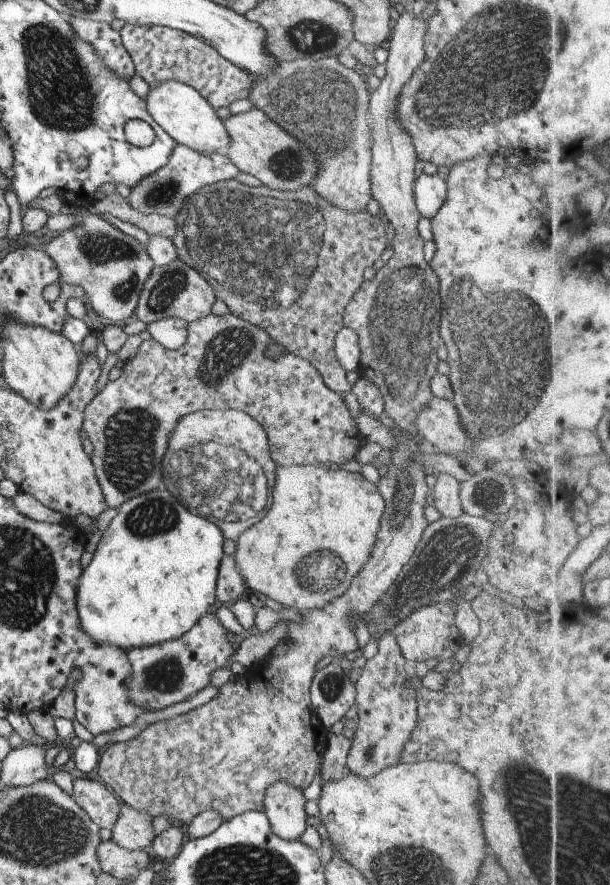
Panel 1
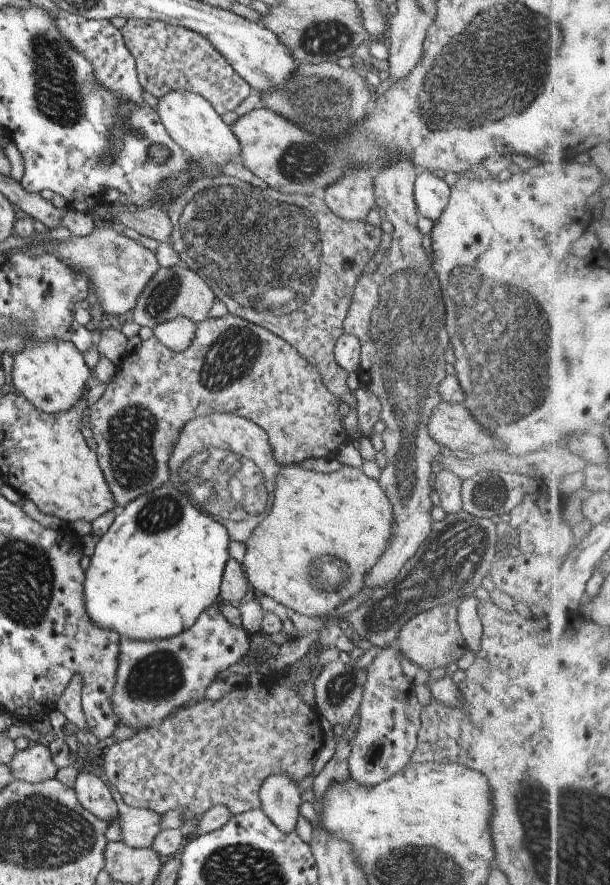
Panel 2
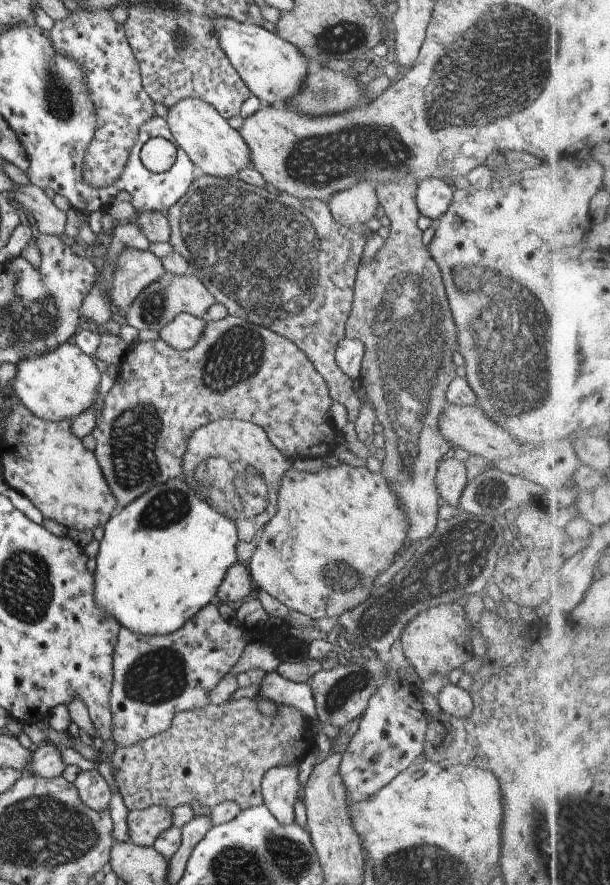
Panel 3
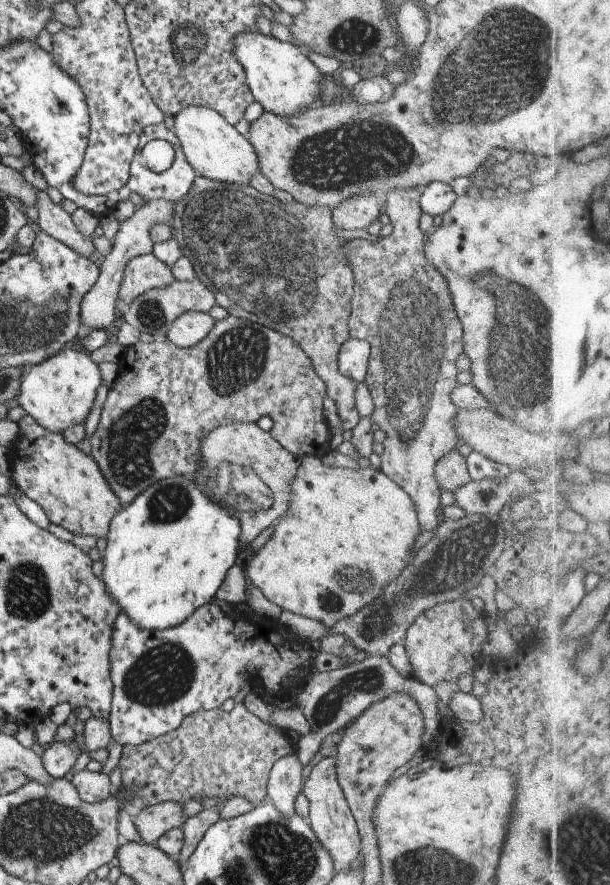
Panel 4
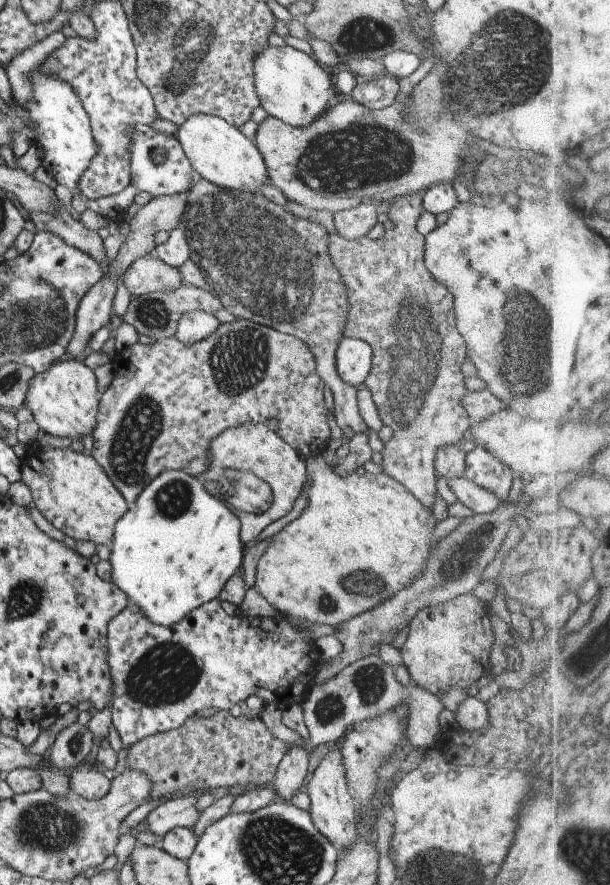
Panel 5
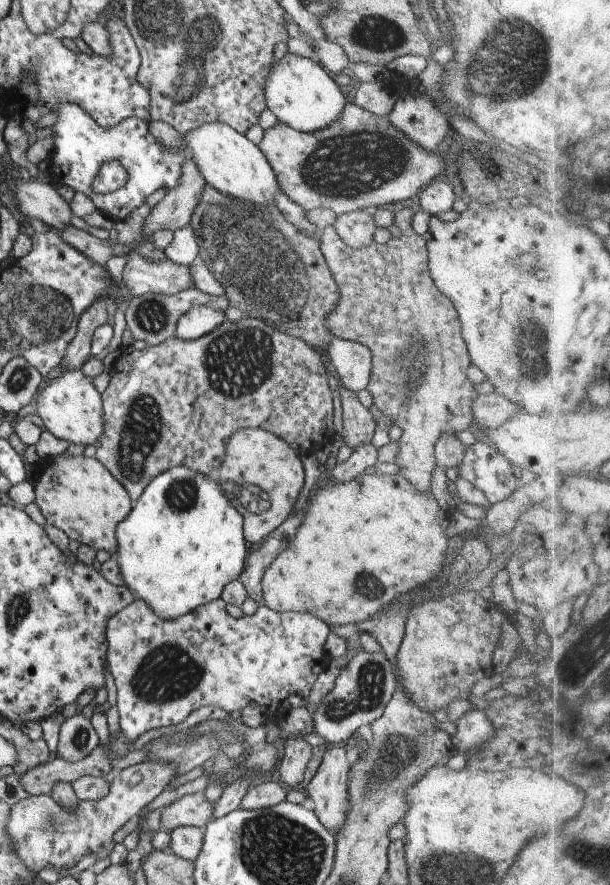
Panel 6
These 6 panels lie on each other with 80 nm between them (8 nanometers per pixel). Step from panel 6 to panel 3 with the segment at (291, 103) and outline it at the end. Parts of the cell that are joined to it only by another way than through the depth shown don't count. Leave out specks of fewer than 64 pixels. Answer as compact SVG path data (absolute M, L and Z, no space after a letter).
M227 17L214 19L210 27L214 28L214 35L218 38L219 46L225 53L227 60L237 71L250 94L261 103L261 106L285 106L298 93L304 78L308 75L307 62L293 44L251 22L238 23Z

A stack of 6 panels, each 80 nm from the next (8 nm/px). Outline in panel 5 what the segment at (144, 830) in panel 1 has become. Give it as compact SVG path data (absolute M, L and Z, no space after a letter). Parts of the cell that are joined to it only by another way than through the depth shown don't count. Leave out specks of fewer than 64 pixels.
M195 792L173 797L155 808L144 818L149 831L162 837L172 828L191 827L200 817L200 811L195 808L198 797Z

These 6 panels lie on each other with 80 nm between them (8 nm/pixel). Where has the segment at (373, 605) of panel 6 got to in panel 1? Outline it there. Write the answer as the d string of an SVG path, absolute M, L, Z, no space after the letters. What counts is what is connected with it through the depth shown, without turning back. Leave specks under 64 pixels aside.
M315 465L276 466L270 500L263 516L237 536L233 558L248 595L254 599L267 596L303 616L339 598L369 560L384 500L376 486L359 473Z

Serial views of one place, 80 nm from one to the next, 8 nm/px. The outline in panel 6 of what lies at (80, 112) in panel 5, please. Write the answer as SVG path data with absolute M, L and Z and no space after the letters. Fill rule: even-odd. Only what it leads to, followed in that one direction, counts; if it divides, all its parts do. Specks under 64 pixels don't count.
M58 104L51 112L57 113L57 121L53 126L54 144L48 159L49 173L52 183L65 184L75 193L81 193L91 200L100 214L113 222L124 220L125 216L139 208L145 197L157 188L172 189L179 178L182 162L187 153L183 148L165 149L148 131L148 124L135 117L127 117L120 123L110 127L98 125L93 117L78 104ZM117 161L122 164L128 177L126 184L111 192L94 194L90 189L92 180L96 178L103 163Z

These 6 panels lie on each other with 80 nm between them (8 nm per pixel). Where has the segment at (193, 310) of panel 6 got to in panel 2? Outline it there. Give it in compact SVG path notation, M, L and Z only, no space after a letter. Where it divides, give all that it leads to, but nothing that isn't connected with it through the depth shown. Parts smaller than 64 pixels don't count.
M176 316L152 328L154 337L172 351L185 350L193 340L196 323L185 316Z

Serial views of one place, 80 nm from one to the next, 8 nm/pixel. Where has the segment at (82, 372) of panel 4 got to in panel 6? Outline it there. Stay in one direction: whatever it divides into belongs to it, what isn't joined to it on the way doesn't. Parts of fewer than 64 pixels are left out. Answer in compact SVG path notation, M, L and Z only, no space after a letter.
M80 370L61 372L57 378L44 380L29 409L39 416L47 431L68 445L94 445L103 432L100 393Z

